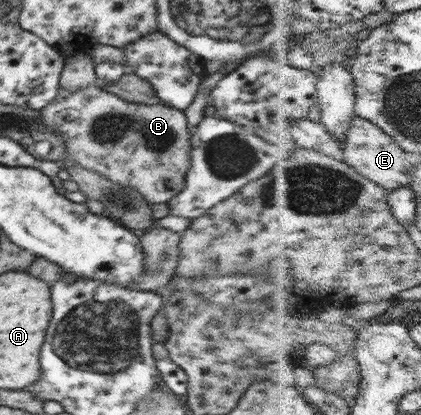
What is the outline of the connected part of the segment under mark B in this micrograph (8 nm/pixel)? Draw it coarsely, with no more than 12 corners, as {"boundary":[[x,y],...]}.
{"boundary":[[93,86],[41,121],[79,165],[167,203],[192,147],[183,111]]}

